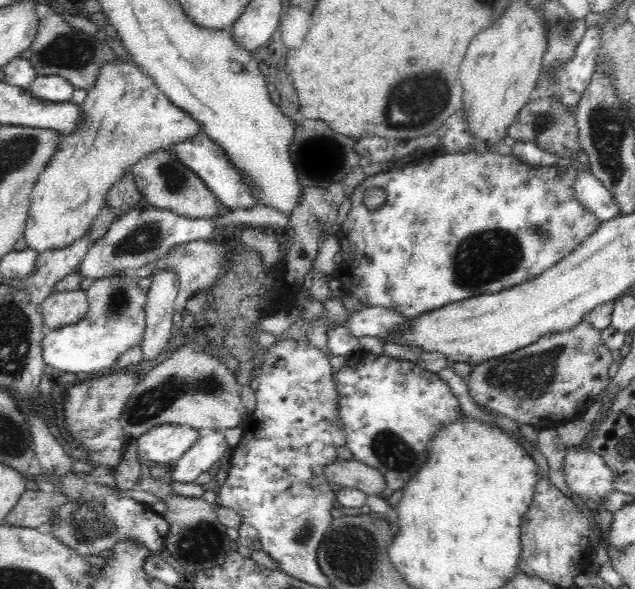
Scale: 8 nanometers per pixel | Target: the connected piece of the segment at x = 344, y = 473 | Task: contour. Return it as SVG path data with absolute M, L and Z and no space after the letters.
M353 459L331 461L325 465L323 476L334 488L355 488L367 495L377 495L385 489L381 472Z

